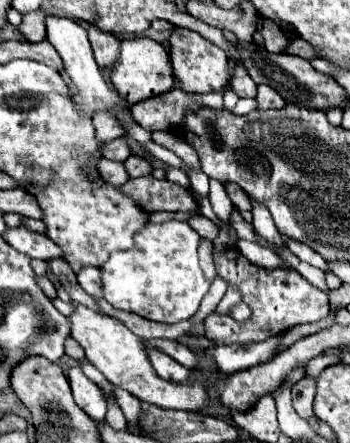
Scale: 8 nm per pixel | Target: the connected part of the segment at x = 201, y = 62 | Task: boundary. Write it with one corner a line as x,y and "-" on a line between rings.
174,28
170,36
170,60
174,66
174,76
180,82
182,90
188,94
206,94
222,90
228,76
228,58
226,52
220,50
216,44
192,32
188,28

